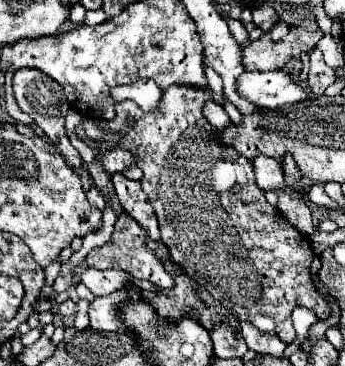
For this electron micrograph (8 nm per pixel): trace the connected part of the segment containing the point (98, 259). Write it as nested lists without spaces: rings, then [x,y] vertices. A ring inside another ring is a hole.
[[[121,213],[117,223],[115,223],[115,229],[113,229],[113,237],[109,243],[105,243],[103,247],[91,251],[87,255],[87,265],[89,267],[95,267],[95,269],[111,269],[111,267],[119,267],[127,273],[131,273],[135,279],[147,279],[151,283],[155,283],[157,287],[161,289],[171,289],[173,287],[173,279],[171,275],[167,275],[167,271],[163,269],[163,263],[161,259],[155,255],[153,249],[147,247],[145,243],[147,235],[145,235],[145,229],[127,213]]]

